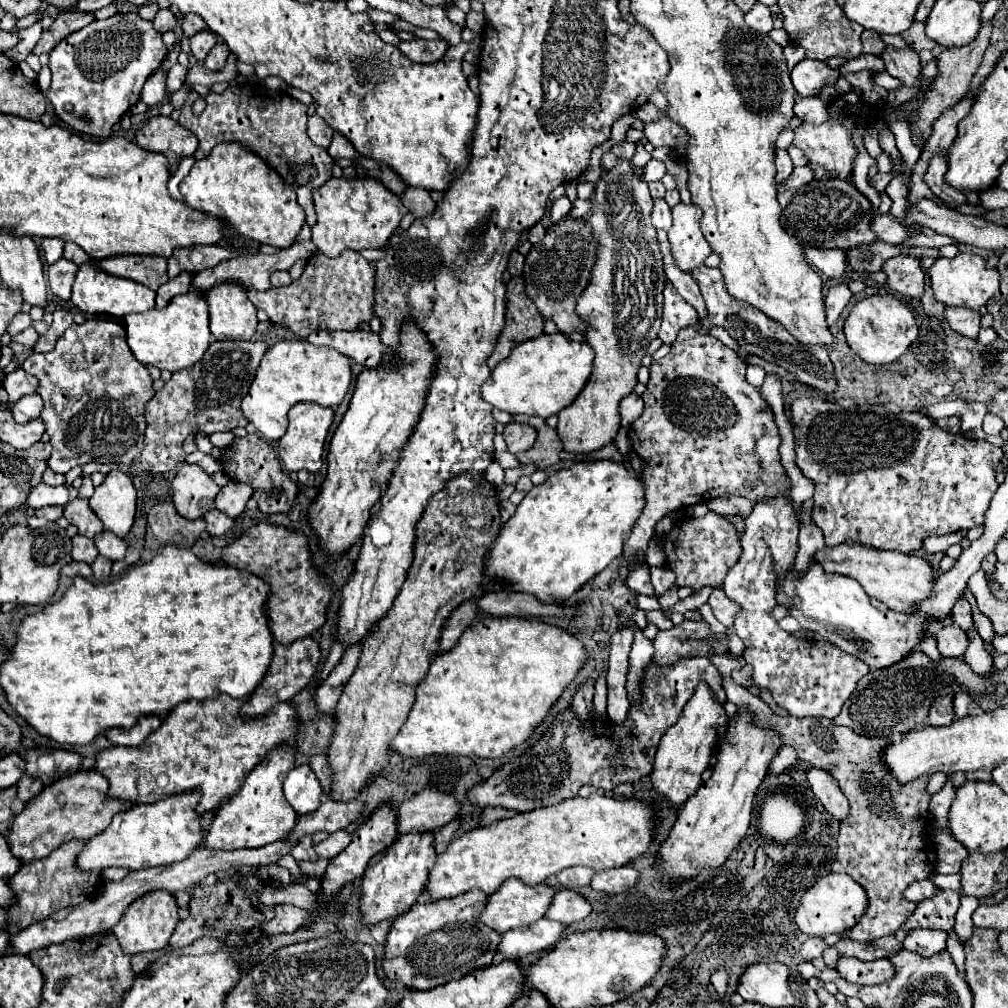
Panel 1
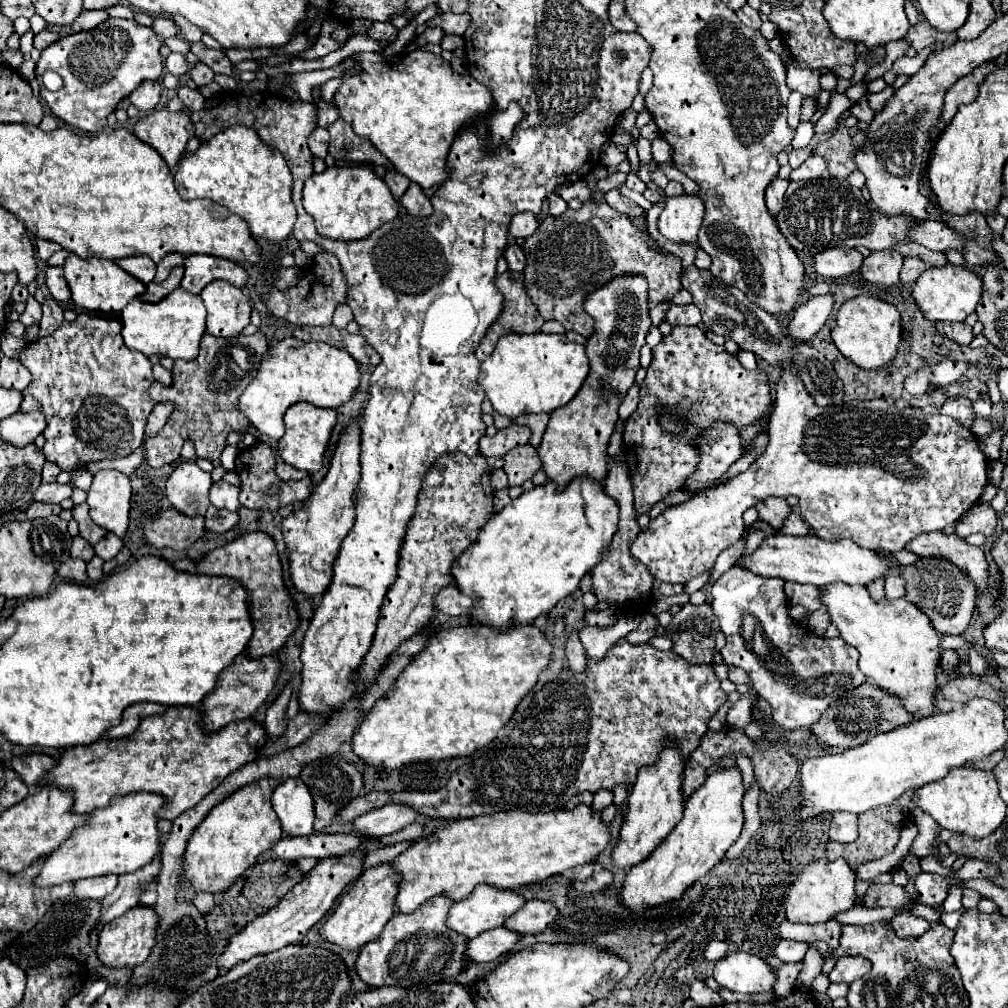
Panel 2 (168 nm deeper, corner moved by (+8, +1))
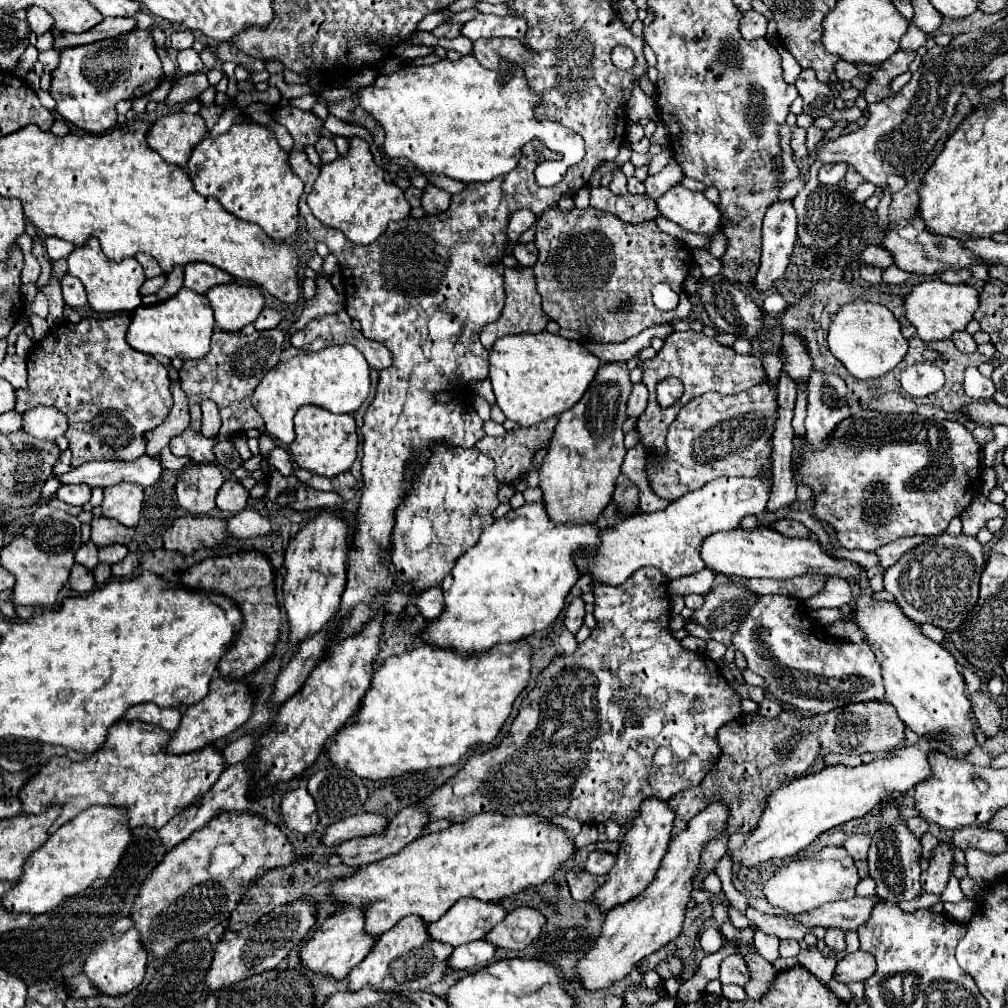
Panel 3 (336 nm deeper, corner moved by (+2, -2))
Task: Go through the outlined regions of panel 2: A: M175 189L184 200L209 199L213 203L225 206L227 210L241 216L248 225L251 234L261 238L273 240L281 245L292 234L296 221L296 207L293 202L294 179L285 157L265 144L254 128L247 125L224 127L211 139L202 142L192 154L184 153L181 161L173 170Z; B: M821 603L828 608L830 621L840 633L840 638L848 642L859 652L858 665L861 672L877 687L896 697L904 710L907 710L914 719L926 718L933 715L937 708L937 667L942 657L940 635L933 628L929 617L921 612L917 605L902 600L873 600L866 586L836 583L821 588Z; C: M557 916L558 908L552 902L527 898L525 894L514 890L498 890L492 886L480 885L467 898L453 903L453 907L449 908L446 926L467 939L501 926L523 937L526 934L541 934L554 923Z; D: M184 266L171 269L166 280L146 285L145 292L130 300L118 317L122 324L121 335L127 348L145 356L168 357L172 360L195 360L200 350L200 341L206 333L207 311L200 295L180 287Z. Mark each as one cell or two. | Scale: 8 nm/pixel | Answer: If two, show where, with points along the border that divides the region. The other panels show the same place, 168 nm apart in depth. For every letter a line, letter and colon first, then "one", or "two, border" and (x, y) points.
A: one
B: one
C: two, border (527, 898), (523, 905), (504, 922), (504, 925)
D: two, border (179, 287), (175, 287), (163, 299), (156, 302), (137, 299)

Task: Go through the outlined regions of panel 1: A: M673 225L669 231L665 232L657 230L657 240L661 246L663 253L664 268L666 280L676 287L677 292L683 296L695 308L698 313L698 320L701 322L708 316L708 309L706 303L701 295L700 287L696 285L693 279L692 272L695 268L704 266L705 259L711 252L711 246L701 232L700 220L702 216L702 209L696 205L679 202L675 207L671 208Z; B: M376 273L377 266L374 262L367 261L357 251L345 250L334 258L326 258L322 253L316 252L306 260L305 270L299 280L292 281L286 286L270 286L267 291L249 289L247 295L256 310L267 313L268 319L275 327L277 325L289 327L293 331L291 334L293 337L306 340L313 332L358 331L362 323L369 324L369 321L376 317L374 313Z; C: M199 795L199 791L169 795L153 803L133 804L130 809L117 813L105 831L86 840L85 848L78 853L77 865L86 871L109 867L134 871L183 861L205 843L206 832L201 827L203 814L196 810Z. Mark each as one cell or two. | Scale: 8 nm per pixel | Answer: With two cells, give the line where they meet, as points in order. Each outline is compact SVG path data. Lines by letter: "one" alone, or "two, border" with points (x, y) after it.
A: two, border (666, 232), (671, 258), (682, 271), (691, 274)
B: one
C: one

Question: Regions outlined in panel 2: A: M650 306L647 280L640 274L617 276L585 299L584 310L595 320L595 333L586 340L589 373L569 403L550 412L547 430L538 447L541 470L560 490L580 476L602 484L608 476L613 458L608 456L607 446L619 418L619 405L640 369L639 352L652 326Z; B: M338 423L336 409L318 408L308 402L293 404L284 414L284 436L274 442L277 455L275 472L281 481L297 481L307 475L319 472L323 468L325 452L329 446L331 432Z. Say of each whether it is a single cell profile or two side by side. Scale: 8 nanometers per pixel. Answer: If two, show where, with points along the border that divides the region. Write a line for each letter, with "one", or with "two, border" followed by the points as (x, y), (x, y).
A: one
B: two, border (277, 458), (282, 459), (293, 467), (304, 470), (308, 474)

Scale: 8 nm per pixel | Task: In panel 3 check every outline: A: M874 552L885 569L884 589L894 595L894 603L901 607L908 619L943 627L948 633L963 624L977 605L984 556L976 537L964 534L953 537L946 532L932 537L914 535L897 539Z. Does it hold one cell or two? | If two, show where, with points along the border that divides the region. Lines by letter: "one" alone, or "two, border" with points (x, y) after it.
A: two, border (931, 537), (928, 541), (922, 542), (908, 550), (885, 570)

